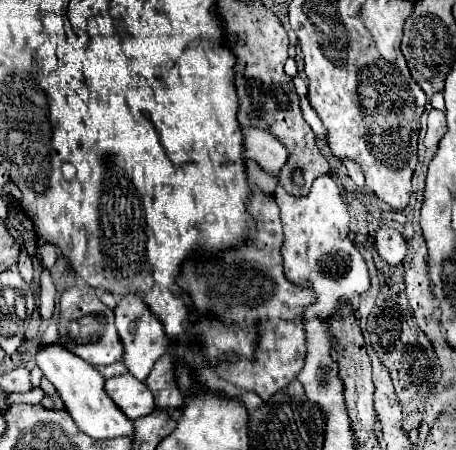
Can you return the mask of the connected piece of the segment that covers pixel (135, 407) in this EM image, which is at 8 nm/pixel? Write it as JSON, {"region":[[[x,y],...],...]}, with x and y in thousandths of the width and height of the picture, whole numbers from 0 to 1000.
{"region":[[[268,831],[232,844],[232,876],[259,898],[259,907],[285,929],[298,933],[307,924],[325,924],[342,911],[338,880],[325,858],[298,844],[289,831]]]}

